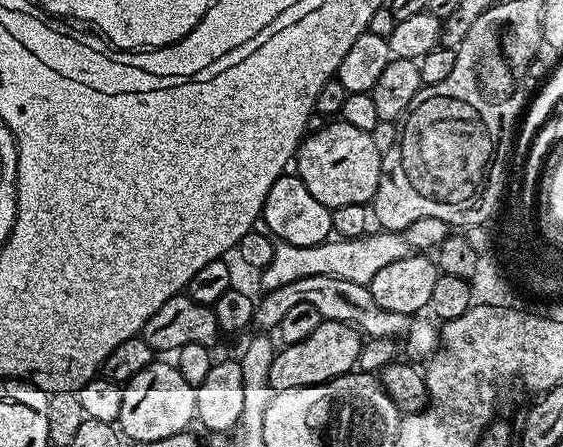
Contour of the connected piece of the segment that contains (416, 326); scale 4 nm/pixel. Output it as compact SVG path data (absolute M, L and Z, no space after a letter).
M335 276L303 277L287 283L287 285L264 292L261 298L273 305L273 323L275 326L279 325L290 307L309 304L316 306L317 311L321 313L324 319L349 324L368 338L399 339L402 334L405 335L405 351L408 355L406 358L411 361L430 359L440 346L438 326L430 318L427 320L423 319L424 317L414 317L385 310L374 300L370 286L353 283L353 281Z

